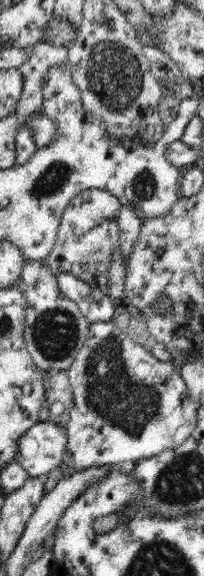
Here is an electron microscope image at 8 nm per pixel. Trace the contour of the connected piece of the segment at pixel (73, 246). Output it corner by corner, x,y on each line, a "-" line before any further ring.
83,190
65,207
59,225
55,246
42,261
55,276
71,273
93,287
105,290
110,285
110,264
114,250
118,247
118,215
121,202
105,190

